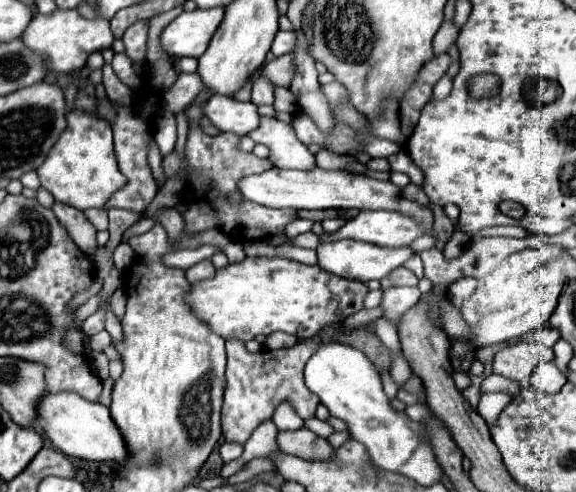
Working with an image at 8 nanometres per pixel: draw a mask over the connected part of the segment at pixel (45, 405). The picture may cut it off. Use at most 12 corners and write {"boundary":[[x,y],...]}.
{"boundary":[[48,393],[38,419],[70,457],[130,461],[108,407]]}

